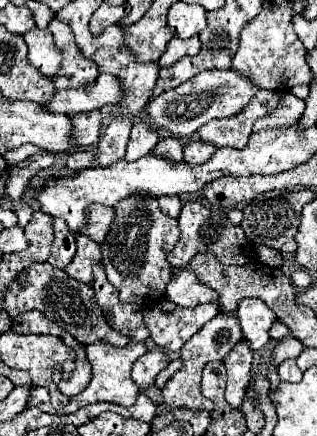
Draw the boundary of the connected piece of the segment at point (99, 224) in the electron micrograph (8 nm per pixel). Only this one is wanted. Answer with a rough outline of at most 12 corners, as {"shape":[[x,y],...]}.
{"shape":[[93,203],[79,233],[103,243],[113,209]]}

